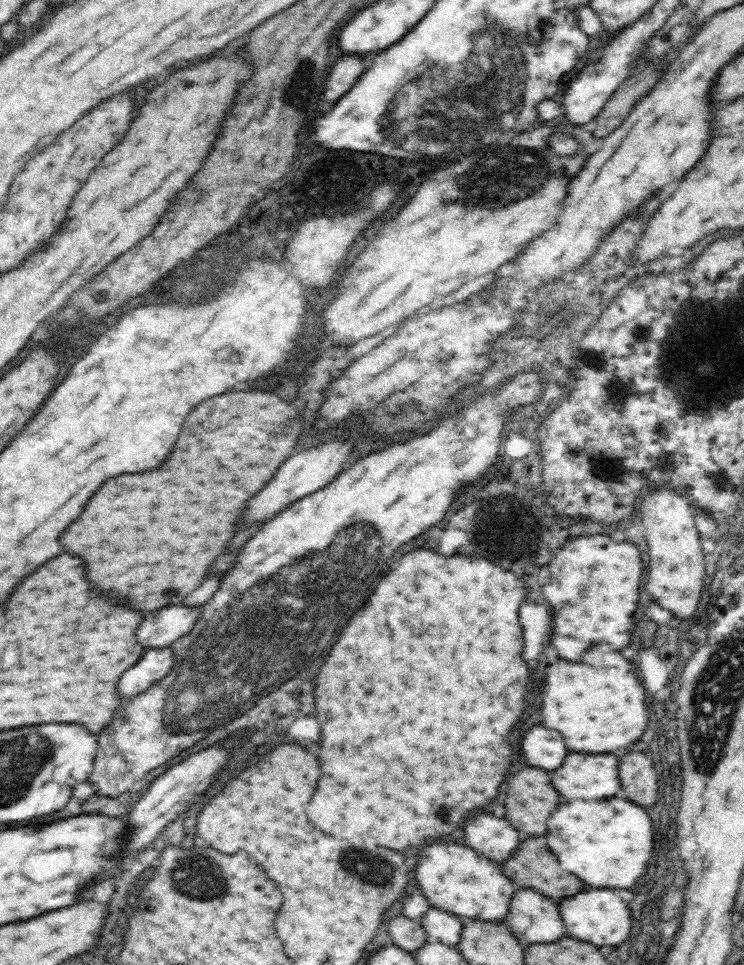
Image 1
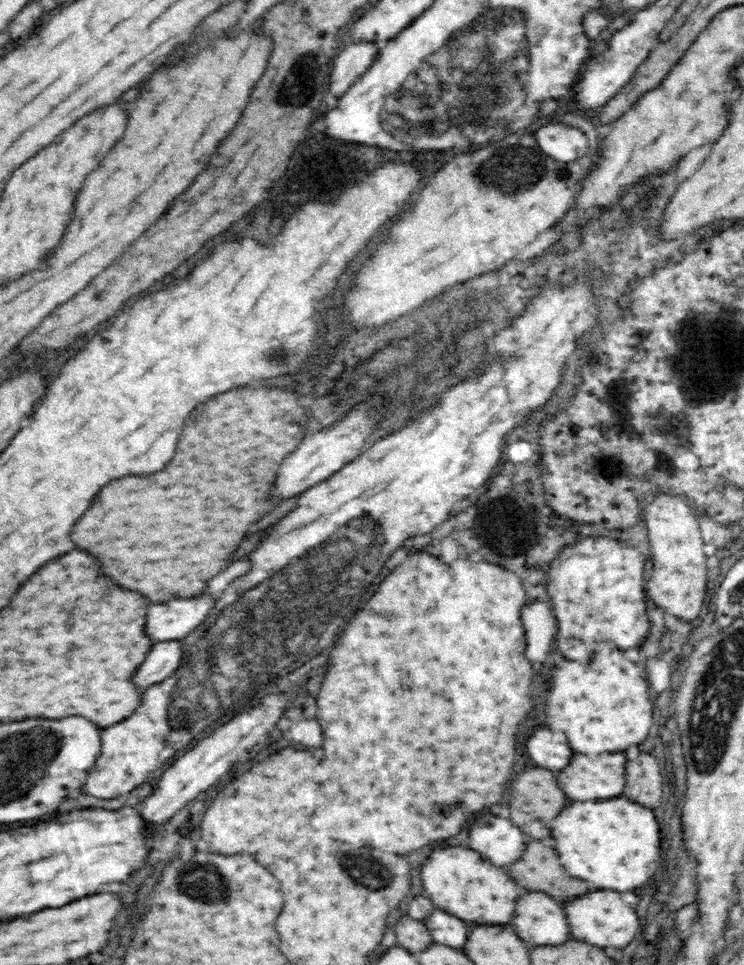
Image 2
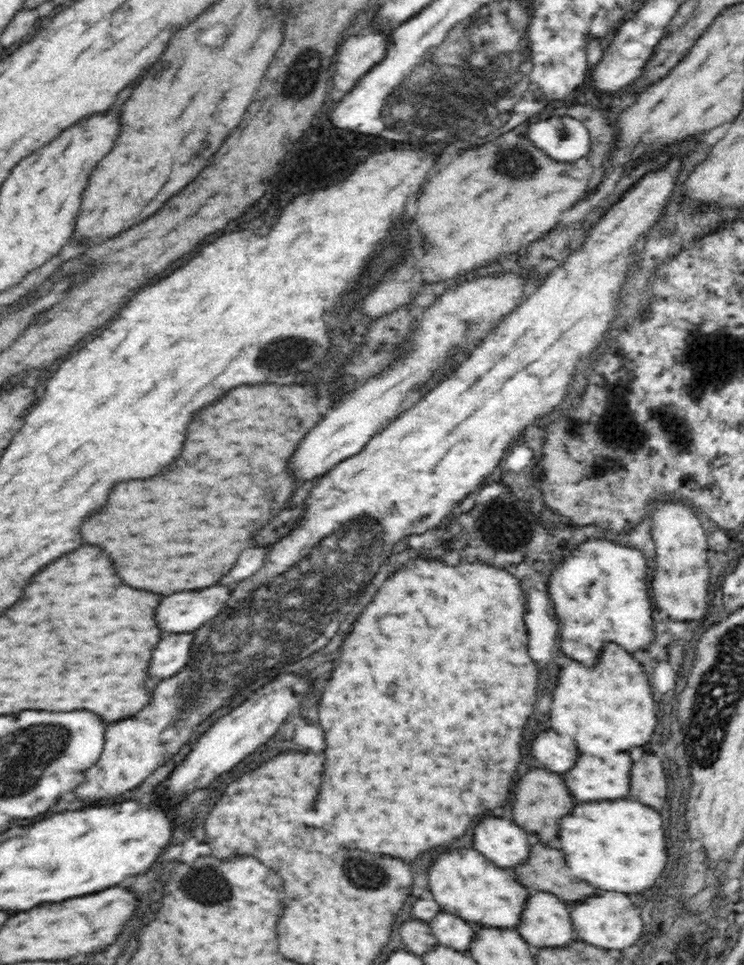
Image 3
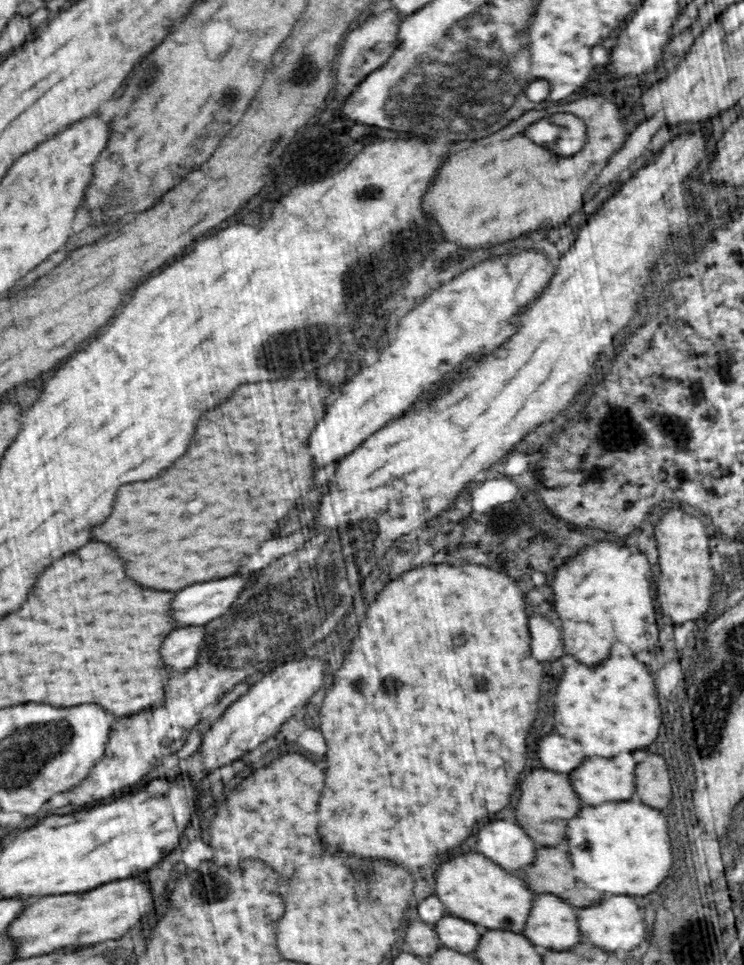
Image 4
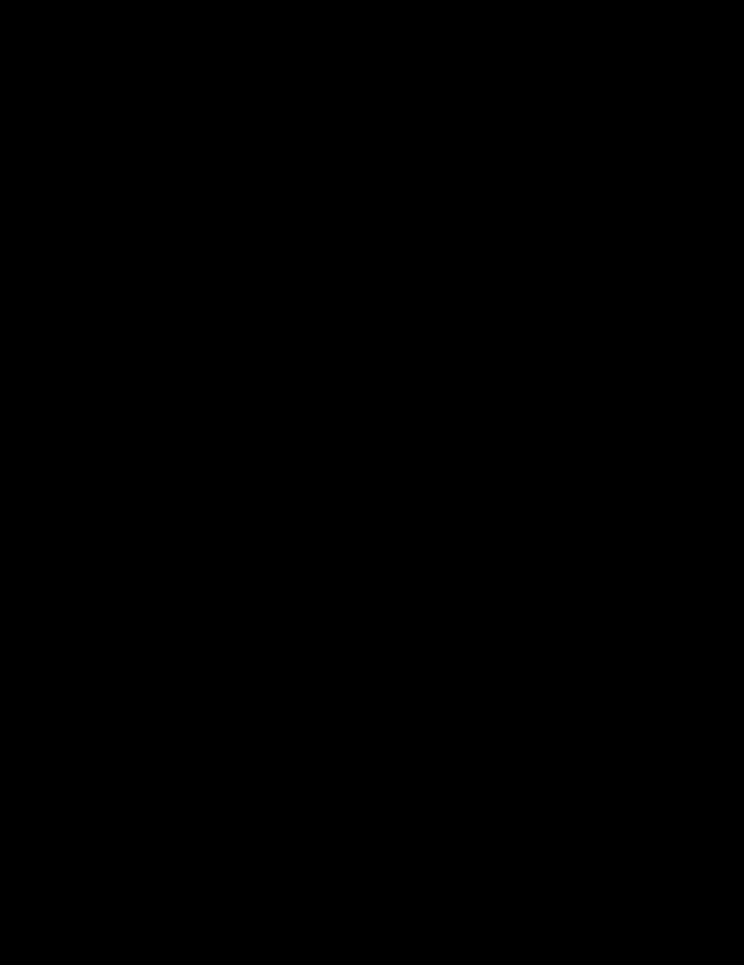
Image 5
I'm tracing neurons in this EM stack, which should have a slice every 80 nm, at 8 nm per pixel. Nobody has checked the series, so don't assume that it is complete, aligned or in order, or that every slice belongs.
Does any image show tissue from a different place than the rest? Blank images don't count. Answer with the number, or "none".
none

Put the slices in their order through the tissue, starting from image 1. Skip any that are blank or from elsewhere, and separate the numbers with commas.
1, 2, 3, 4

